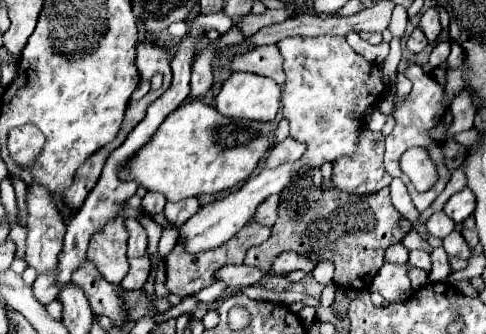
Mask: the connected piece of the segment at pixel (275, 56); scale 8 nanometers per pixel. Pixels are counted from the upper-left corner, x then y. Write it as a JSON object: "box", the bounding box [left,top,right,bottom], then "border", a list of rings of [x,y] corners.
{"box":[229,44,285,86],"border":[[[275,44],[271,46],[257,46],[249,52],[235,54],[229,62],[231,72],[251,72],[259,76],[267,76],[275,80],[279,86],[285,84],[285,72],[283,72],[283,58]]]}

